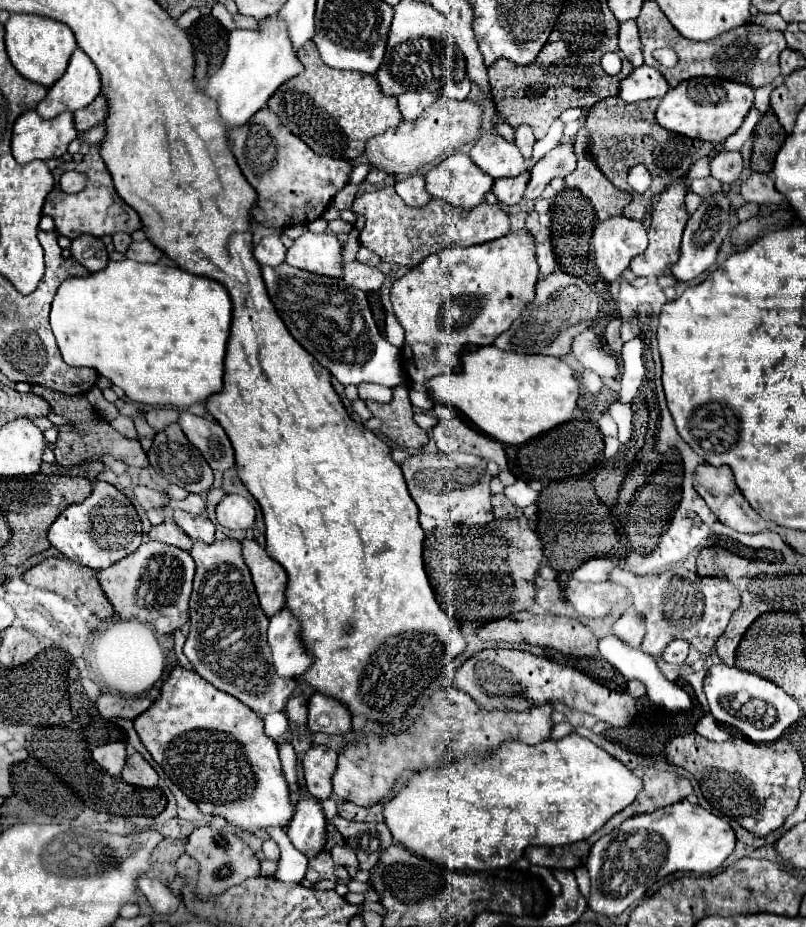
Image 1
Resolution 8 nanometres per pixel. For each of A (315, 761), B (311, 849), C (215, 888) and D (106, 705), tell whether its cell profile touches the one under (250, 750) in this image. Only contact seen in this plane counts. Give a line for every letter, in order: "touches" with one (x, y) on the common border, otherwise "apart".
A: apart
B: touches (292, 815)
C: touches (235, 830)
D: touches (142, 713)

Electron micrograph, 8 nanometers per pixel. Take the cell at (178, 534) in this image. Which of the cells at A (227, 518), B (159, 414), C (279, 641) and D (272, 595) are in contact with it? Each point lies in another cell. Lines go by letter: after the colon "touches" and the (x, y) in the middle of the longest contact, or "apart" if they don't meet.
A: apart
B: apart
C: apart
D: apart

